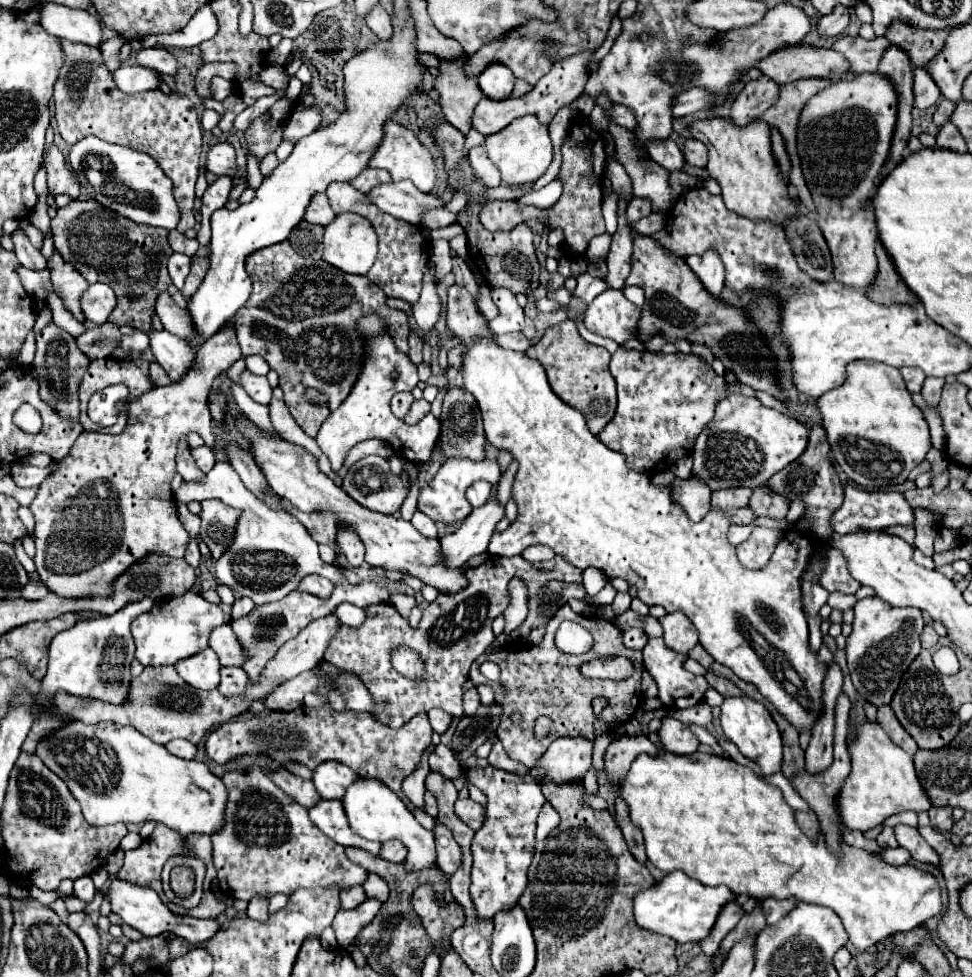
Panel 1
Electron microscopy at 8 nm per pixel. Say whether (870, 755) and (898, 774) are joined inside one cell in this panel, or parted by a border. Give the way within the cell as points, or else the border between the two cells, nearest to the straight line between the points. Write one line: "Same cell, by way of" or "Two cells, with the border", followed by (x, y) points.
Same cell, by way of (883, 768)

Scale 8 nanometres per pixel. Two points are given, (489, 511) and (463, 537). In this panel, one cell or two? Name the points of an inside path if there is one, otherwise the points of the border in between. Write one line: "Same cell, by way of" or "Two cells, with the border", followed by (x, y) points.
Same cell, by way of (475, 523)

